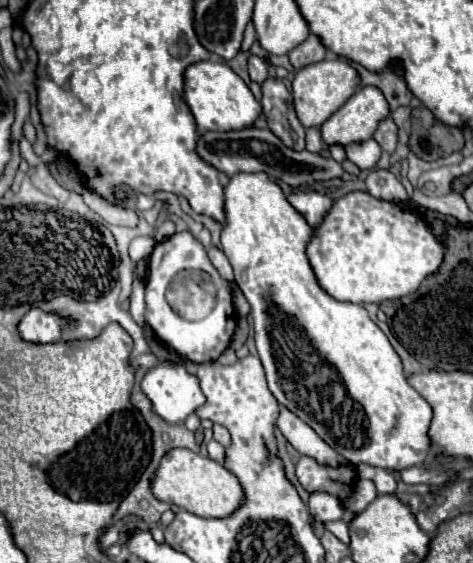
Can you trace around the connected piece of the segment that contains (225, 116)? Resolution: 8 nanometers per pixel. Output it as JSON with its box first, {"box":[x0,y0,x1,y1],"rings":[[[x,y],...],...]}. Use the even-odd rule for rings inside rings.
{"box":[184,60,262,132],"rings":[[[202,60],[190,64],[184,72],[184,100],[194,114],[196,126],[200,132],[204,130],[240,130],[252,126],[252,122],[260,116],[262,108],[254,100],[250,88],[242,82],[242,78],[224,62]]]}

